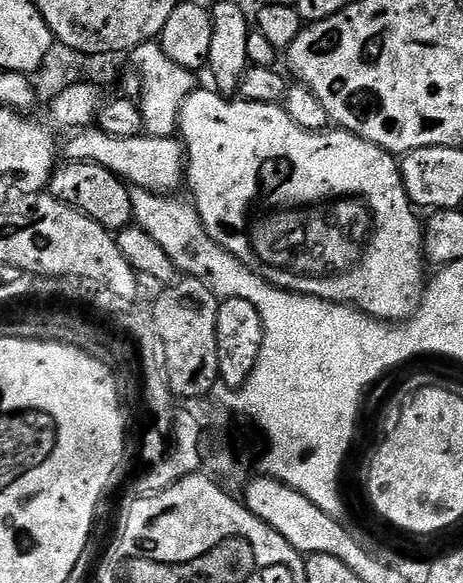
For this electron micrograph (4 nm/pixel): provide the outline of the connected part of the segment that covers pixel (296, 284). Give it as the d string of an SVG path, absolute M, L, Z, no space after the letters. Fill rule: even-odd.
M197 90L188 97L188 101L182 106L180 111L180 127L178 129L179 139L182 141L186 149L186 188L192 191L192 197L190 197L191 203L194 205L196 212L200 215L200 221L202 226L207 230L208 237L212 240L216 240L227 252L237 253L241 260L247 262L251 267L255 268L265 280L276 285L278 288L286 288L289 292L303 292L305 296L317 296L323 300L335 300L338 304L350 304L360 309L362 312L368 313L370 316L376 317L377 320L386 320L389 322L403 322L412 315L420 306L420 299L424 297L424 289L426 287L426 275L424 276L423 268L426 257L424 255L424 224L422 220L419 220L415 216L417 213L413 211L408 203L408 195L404 193L404 183L400 177L400 166L397 157L393 153L382 150L378 146L374 146L370 142L366 142L362 138L358 138L353 132L345 132L343 128L333 127L331 130L325 130L322 132L311 132L306 130L302 126L298 126L298 122L294 122L294 118L290 118L287 107L280 104L263 104L262 102L254 102L253 100L245 100L243 98L229 98L227 95L221 94L215 90L209 90L209 92L203 92L203 90ZM339 196L361 196L362 199L368 200L368 204L364 200L336 200ZM261 200L264 204L269 204L272 208L300 208L303 204L320 204L323 200L336 200L333 204L320 204L317 208L300 208L297 212L284 212L281 216L272 216L269 220L264 220L260 224L260 229L252 236L252 244L248 244L248 240L243 236L240 231L248 224L248 215L252 212L252 207Z

